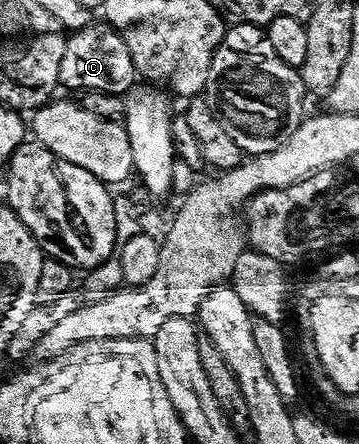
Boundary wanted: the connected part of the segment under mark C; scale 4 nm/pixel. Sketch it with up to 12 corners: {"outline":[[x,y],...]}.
{"outline":[[94,22],[66,39],[61,84],[125,96],[137,67],[120,34]]}

